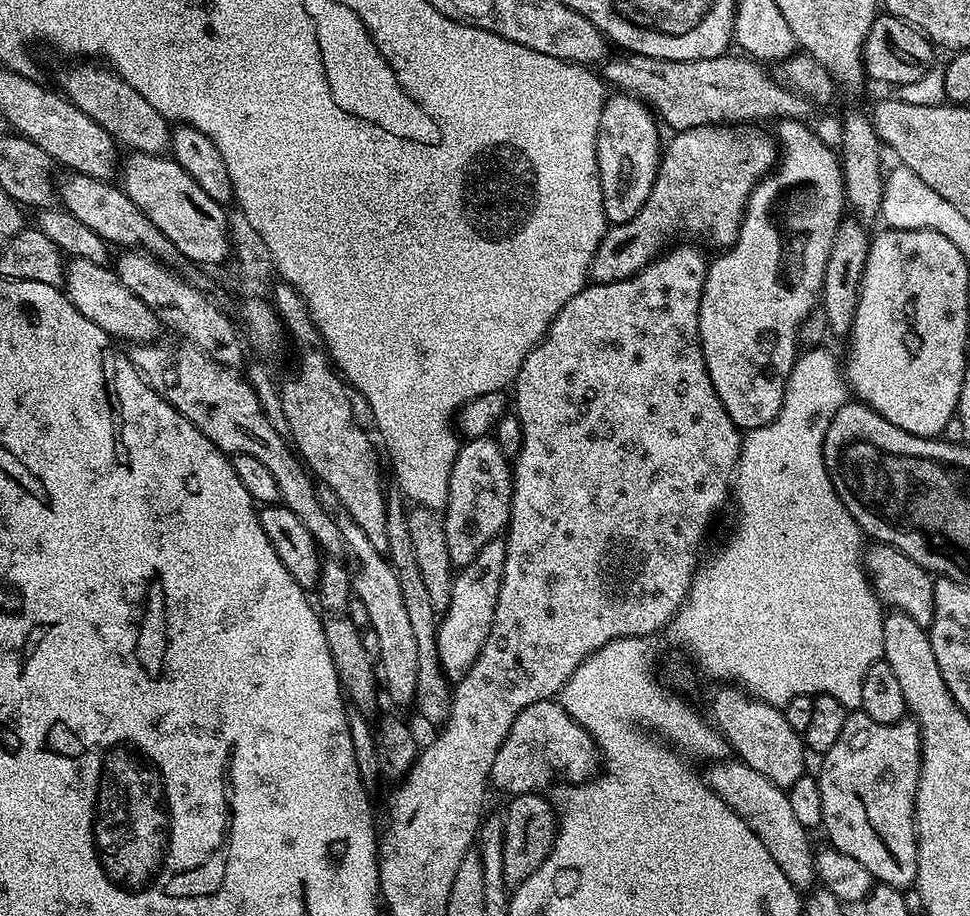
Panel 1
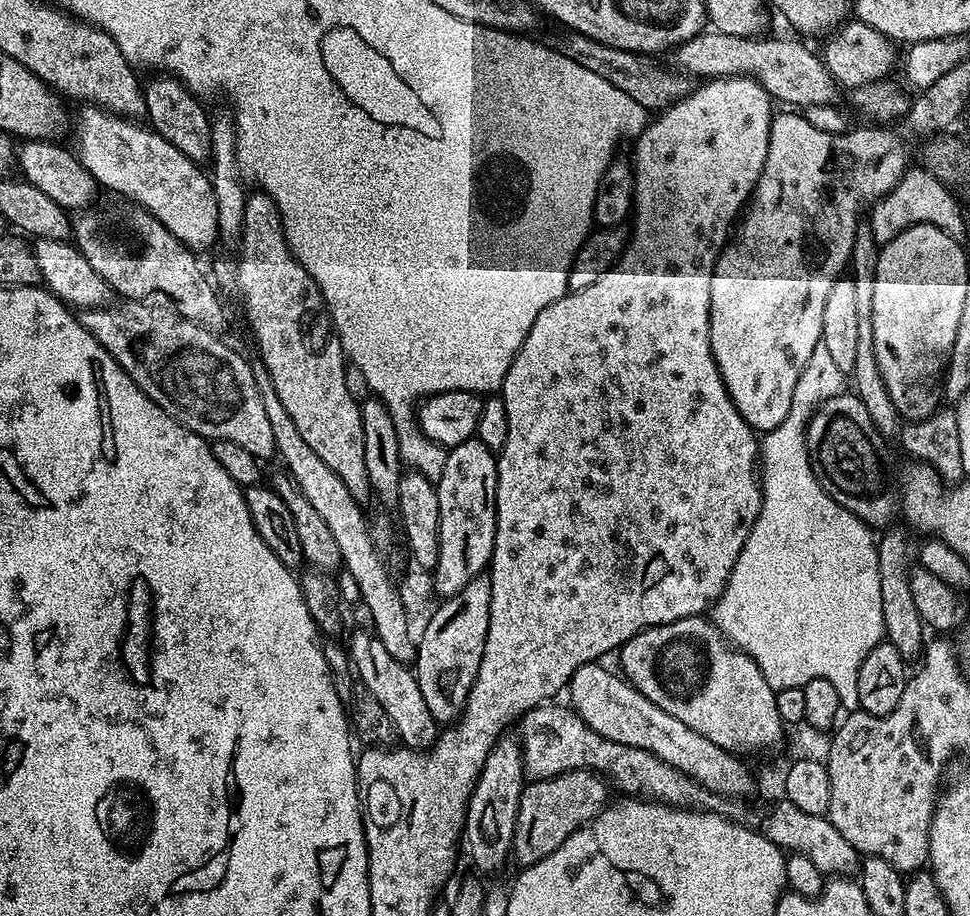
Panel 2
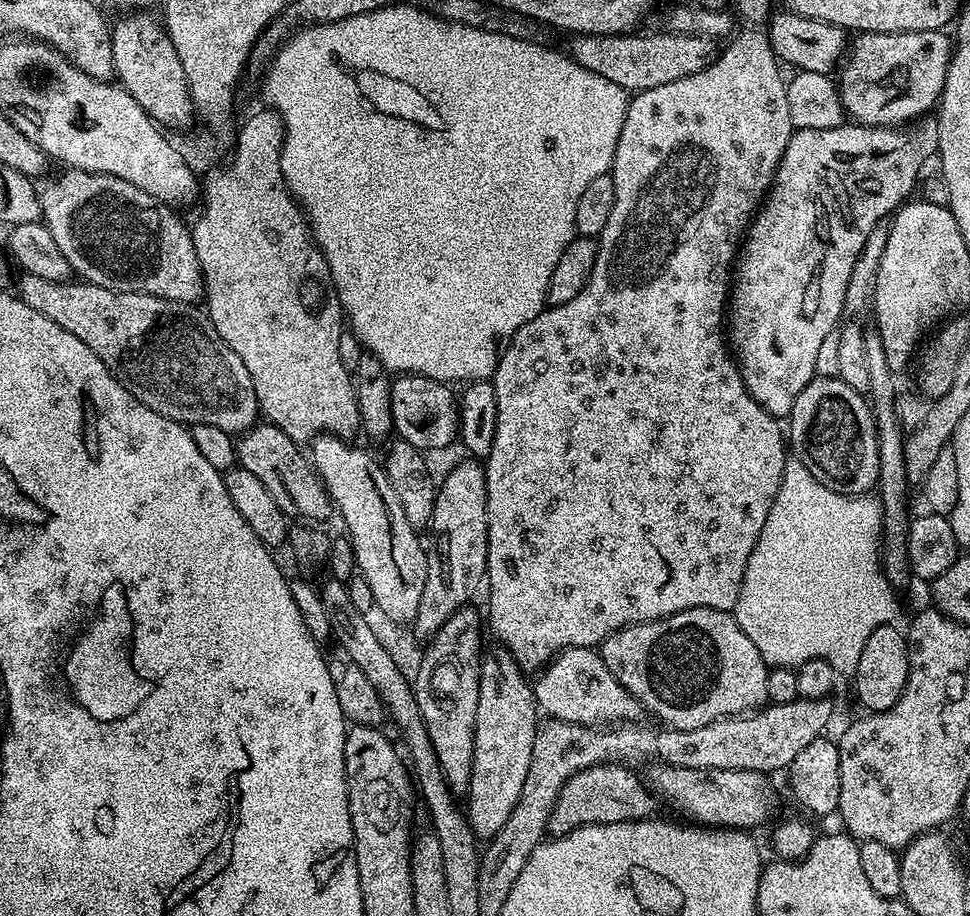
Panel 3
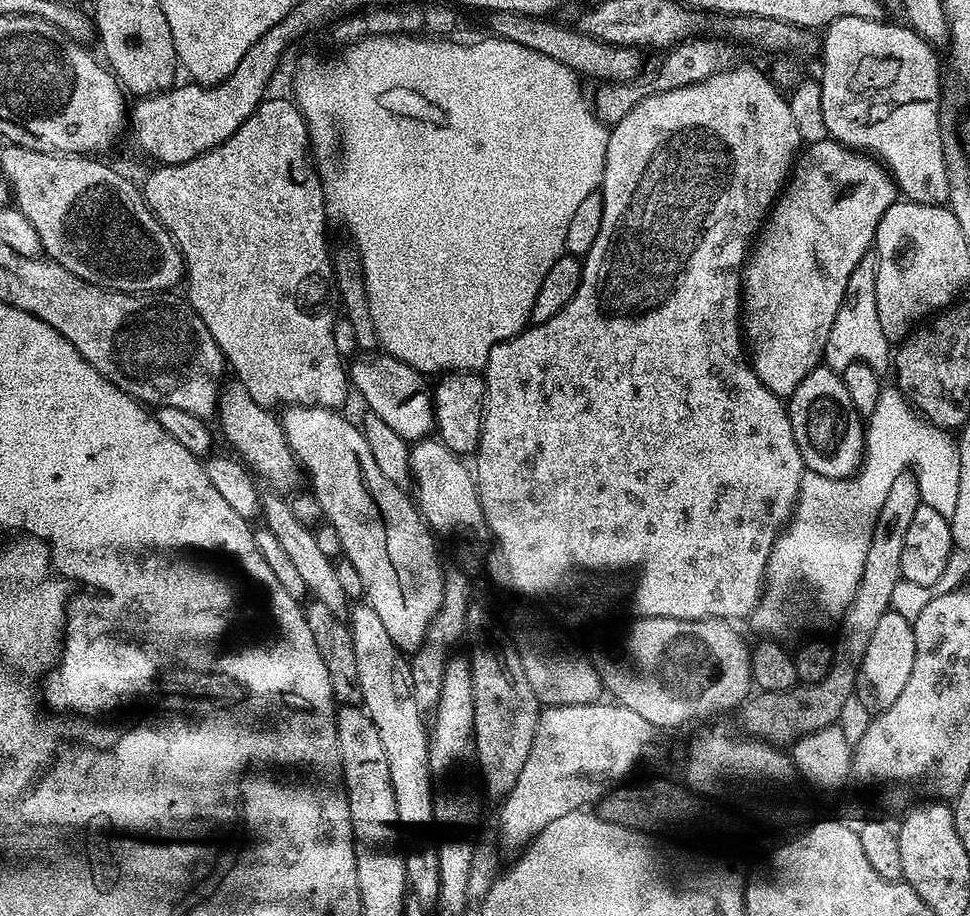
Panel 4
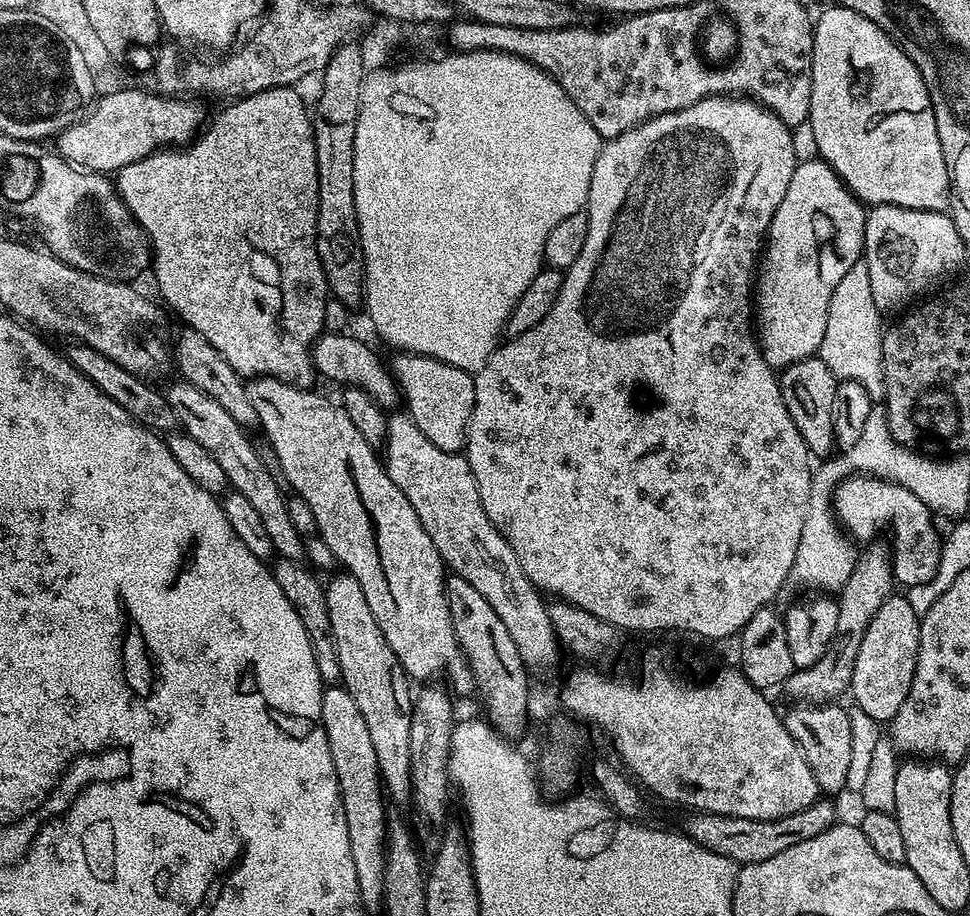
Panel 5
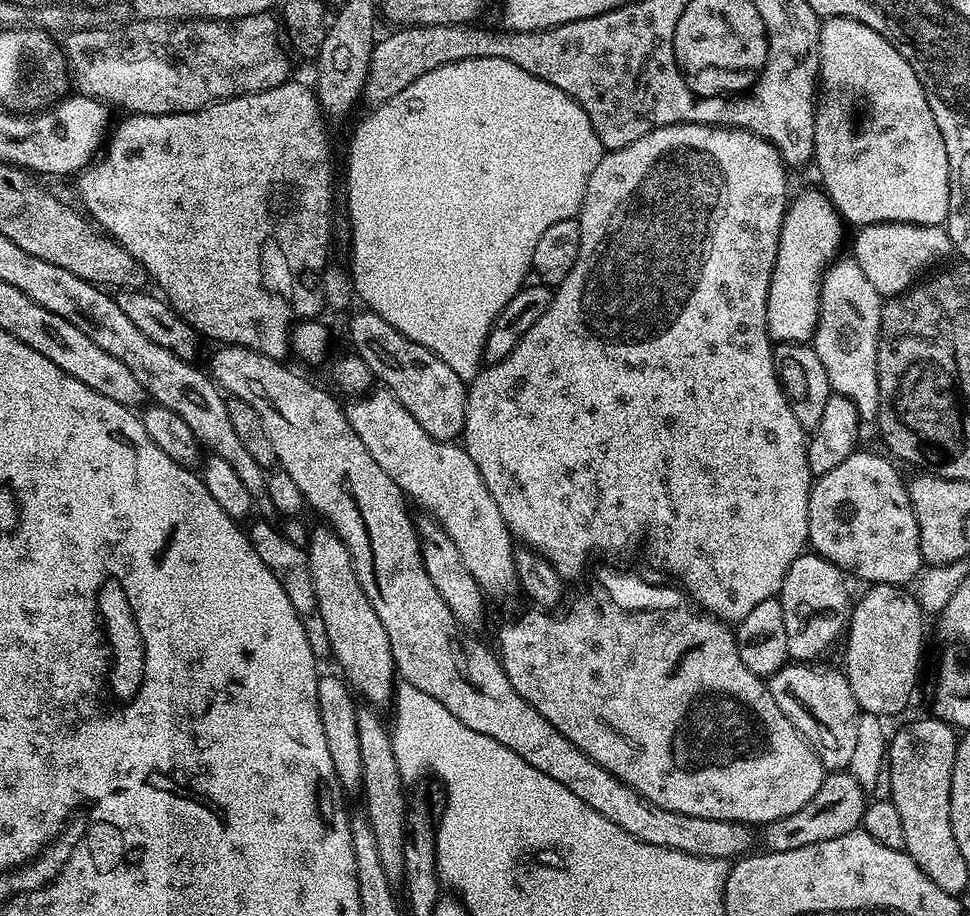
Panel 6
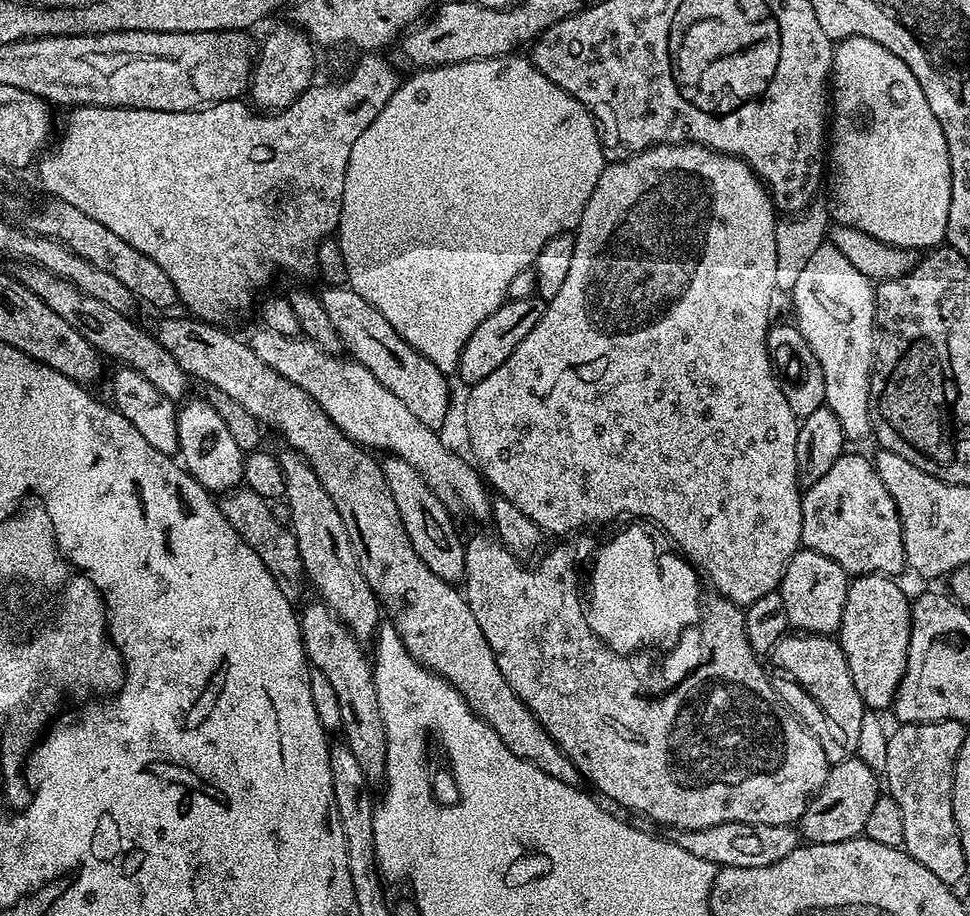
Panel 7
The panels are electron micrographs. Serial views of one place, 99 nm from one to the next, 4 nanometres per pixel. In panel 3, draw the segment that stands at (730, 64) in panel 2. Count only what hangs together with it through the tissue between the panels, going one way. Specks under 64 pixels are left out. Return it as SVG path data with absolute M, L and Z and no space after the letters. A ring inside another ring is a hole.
M661 30L653 36L625 34L622 36L577 35L570 49L572 61L586 70L622 86L629 94L645 92L654 86L666 86L678 78L698 74L710 67L718 55L717 41L708 36L686 36L683 33Z

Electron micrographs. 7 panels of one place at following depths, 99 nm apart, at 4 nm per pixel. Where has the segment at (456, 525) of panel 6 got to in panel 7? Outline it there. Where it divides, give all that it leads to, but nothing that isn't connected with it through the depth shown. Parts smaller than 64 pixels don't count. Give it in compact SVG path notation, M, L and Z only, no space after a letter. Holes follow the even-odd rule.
M257 326L247 341L254 354L258 354L270 370L278 370L286 382L302 386L302 390L306 390L306 394L310 394L310 398L318 402L321 410L332 419L334 426L338 426L338 430L347 434L354 443L368 450L388 448L384 450L410 462L449 512L465 512L476 520L489 519L489 489L479 471L467 459L464 461L458 453L451 452L440 441L441 433L437 429L422 426L422 422L414 418L414 413L395 394L390 394L390 390L386 390L386 386L382 386L366 366L343 355L327 353L313 340L278 334L278 330L263 326Z

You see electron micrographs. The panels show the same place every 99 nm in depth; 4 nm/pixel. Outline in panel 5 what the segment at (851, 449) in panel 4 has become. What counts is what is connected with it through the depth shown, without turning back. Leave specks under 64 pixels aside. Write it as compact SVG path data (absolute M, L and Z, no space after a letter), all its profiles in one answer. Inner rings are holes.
M809 358L794 362L790 367L783 369L778 379L786 410L790 410L790 418L794 418L794 426L798 426L798 434L802 434L809 453L813 457L820 456L816 458L827 457L833 451L836 442L832 403L836 397L838 377L819 358Z

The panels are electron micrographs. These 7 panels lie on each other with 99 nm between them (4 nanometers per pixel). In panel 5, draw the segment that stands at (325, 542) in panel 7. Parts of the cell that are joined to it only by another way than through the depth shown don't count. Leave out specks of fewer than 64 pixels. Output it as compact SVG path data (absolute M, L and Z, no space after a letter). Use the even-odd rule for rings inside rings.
M347 574L336 576L332 581L327 581L324 593L342 687L354 698L370 730L374 754L378 754L380 779L387 795L407 805L412 799L410 722L414 692L408 689L410 678L404 672L402 662L398 662L398 654L390 650L390 642L386 642L386 634L382 634L382 626L378 626L378 618L374 618L358 578Z

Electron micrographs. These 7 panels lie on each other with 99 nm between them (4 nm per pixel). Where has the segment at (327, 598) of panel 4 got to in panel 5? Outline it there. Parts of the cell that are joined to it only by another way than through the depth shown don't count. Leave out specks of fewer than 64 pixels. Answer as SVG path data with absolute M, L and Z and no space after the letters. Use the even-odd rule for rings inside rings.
M176 378L169 388L163 389L163 393L174 410L179 427L187 432L190 438L194 438L194 442L199 442L203 448L210 450L210 454L214 454L218 466L226 470L231 491L242 494L255 507L256 513L266 526L275 551L285 560L299 561L305 555L305 537L294 528L294 523L290 522L286 494L278 489L277 483L270 478L269 471L259 457L257 445L252 445L244 433L247 431L241 424L234 422L234 418L230 418L230 414L226 414L226 410L222 410L222 406L218 406L214 398L210 398L210 394L206 394L186 379Z

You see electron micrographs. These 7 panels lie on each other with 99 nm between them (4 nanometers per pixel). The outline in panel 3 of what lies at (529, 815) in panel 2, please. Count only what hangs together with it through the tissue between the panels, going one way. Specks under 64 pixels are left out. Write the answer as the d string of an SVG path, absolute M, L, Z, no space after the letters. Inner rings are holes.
M623 763L595 764L576 772L562 786L554 810L548 819L548 832L553 837L564 836L576 828L591 824L621 824L635 820L647 820L658 805L657 797L643 779L632 773Z

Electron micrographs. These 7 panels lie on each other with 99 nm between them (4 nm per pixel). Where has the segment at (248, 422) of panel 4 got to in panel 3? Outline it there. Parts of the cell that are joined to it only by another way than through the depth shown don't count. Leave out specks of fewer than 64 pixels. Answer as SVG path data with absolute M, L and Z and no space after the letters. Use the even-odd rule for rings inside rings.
M257 422L236 440L236 458L239 467L250 470L270 490L274 502L289 518L300 520L324 520L333 515L334 505L324 489L311 459L300 453L301 445L292 440L276 424Z

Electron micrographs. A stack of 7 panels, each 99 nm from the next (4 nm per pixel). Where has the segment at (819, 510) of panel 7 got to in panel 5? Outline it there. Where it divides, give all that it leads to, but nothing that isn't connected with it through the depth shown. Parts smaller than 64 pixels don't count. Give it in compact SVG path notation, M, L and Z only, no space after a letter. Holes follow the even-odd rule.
M857 474L848 476L837 486L836 493L832 496L832 510L841 528L853 541L871 542L881 535L880 531L889 524L892 527L892 575L897 585L904 584L905 589L916 587L922 583L928 583L934 578L939 568L939 554L942 538L936 533L934 513L904 484L895 484L893 480L881 480L879 476Z

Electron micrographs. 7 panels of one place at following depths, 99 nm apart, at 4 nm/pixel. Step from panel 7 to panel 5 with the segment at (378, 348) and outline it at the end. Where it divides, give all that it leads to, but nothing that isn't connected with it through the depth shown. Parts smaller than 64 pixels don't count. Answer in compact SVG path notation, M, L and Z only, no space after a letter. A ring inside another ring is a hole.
M397 351L395 355L396 357L390 360L390 371L392 377L396 379L402 404L404 400L405 406L408 407L405 408L407 415L412 417L412 421L416 423L418 430L422 430L422 434L426 434L426 438L430 438L430 442L434 442L434 446L438 446L438 450L457 454L463 453L468 442L470 414L474 410L475 375L462 370L458 366L450 366L438 358L420 356L417 352Z

